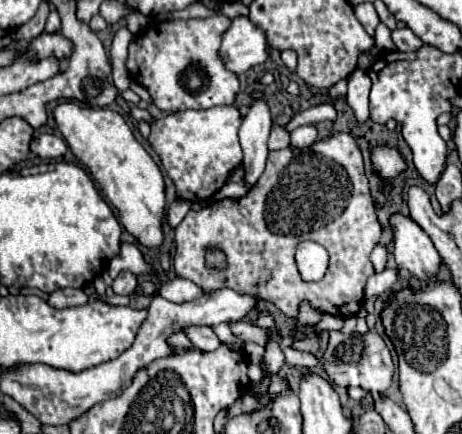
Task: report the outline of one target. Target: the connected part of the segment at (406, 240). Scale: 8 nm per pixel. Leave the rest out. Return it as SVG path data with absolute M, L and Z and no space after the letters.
M394 214L390 222L394 226L394 256L398 268L410 270L422 282L436 276L442 260L430 236L408 216Z

